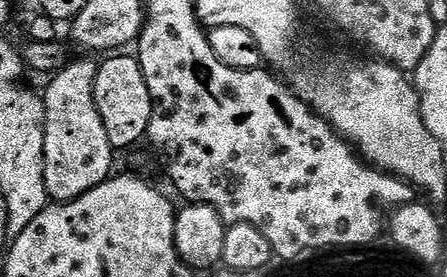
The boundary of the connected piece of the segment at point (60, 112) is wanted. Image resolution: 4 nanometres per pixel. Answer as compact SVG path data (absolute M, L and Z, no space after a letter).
M71 59L70 63L49 77L50 85L44 91L46 105L46 125L44 126L44 186L47 197L54 202L75 200L88 190L100 186L109 180L114 168L116 149L108 142L108 133L104 131L104 122L100 122L100 110L96 110L94 97L94 79L98 73L98 64L90 60Z

